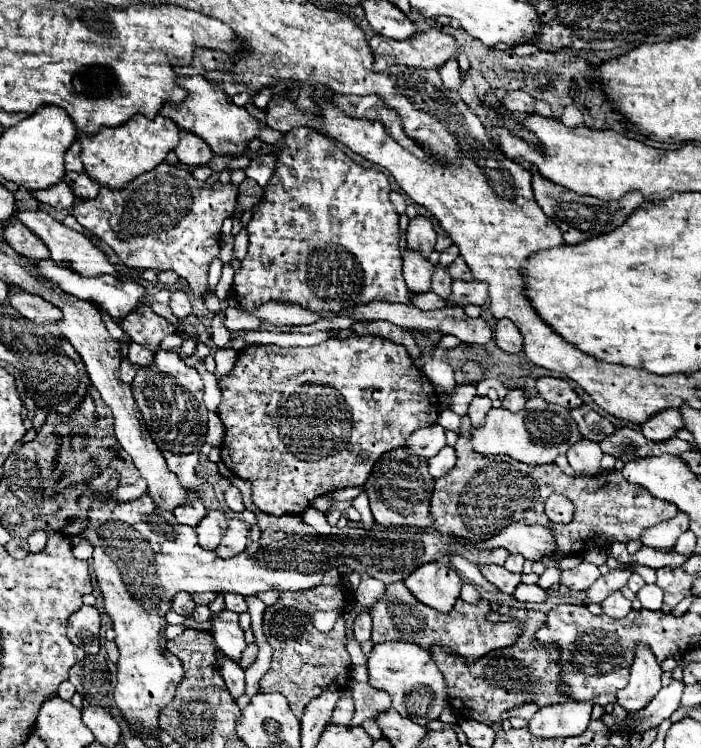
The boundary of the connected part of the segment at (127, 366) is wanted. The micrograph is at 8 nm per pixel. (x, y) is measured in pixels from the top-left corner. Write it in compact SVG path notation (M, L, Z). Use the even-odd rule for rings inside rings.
M123 345L123 361L121 361L121 379L123 379L125 383L131 383L131 381L133 381L133 377L137 375L137 371L139 371L139 367L137 367L137 365L131 365L131 363L127 361L127 345Z

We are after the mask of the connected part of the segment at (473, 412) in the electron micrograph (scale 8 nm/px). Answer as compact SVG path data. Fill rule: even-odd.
M475 397L469 403L469 409L467 409L467 415L471 419L471 427L481 427L483 425L483 417L485 417L485 413L489 409L491 409L491 399L489 397Z

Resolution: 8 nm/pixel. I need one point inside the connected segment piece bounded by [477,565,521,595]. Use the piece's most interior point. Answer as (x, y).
(505, 581)

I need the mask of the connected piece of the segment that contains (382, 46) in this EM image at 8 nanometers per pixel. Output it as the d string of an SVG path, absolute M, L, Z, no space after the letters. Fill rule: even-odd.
M439 29L419 31L419 35L405 41L391 41L383 35L375 35L369 45L375 57L375 71L385 71L391 65L439 69L461 49L451 35L445 35Z

